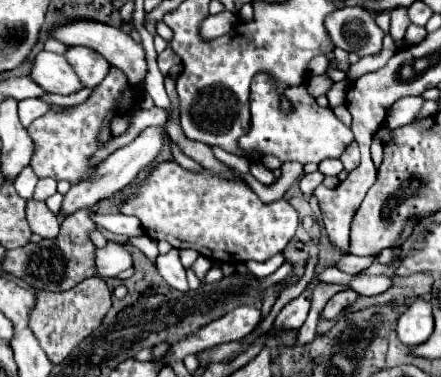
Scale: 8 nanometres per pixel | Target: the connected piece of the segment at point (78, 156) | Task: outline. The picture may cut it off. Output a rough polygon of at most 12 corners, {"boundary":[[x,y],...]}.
{"boundary":[[110,74],[90,100],[34,120],[38,178],[90,176],[110,108],[128,112],[140,92]]}

